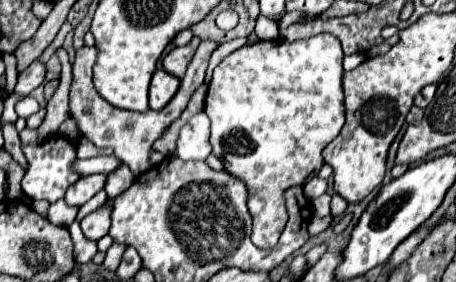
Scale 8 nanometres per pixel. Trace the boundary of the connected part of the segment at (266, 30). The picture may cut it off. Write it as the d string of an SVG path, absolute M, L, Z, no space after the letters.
M258 16L258 20L256 20L256 36L258 36L258 40L278 38L278 24L274 20L268 20L266 16Z

